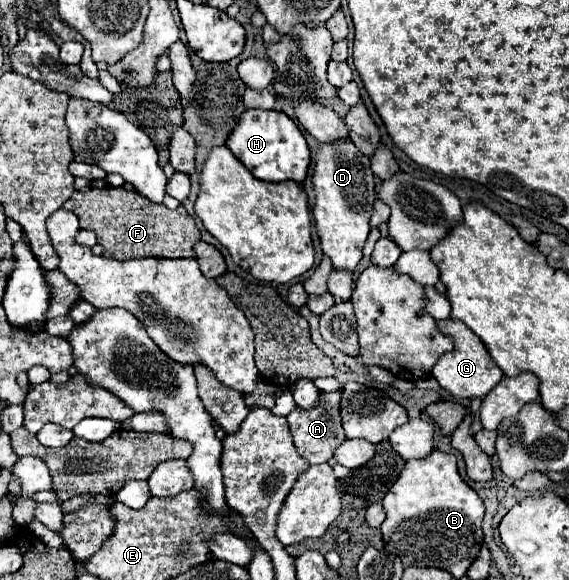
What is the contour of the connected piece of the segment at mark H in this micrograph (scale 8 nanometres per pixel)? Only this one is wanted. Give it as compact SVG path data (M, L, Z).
M247 109L237 121L233 135L225 143L231 153L257 177L263 181L285 181L293 179L301 183L309 169L309 147L299 131L299 127L281 111Z

